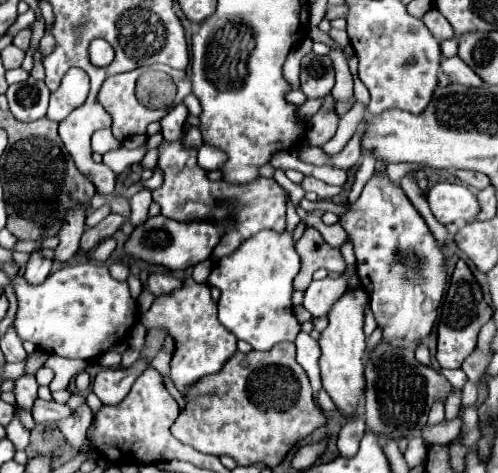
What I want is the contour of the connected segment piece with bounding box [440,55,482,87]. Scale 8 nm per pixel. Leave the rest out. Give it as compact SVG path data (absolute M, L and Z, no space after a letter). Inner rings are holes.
M458 55L456 57L444 57L440 67L452 83L460 83L460 85L468 85L468 87L480 87L482 85L482 79Z

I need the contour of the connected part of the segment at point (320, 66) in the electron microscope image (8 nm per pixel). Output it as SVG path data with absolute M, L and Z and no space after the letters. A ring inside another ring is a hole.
M308 53L300 65L300 89L310 97L324 97L334 87L334 67L328 55Z

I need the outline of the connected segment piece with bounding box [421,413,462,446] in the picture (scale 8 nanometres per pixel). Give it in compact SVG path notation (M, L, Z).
M462 413L458 414L458 419L452 421L441 421L436 425L424 425L421 432L425 443L429 445L445 445L454 440L460 433L462 426Z

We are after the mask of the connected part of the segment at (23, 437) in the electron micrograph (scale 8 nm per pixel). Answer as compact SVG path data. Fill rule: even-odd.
M18 415L12 419L12 423L6 427L6 433L8 433L8 439L14 443L14 447L18 451L24 451L30 443L30 433L22 427L22 423L18 421Z

